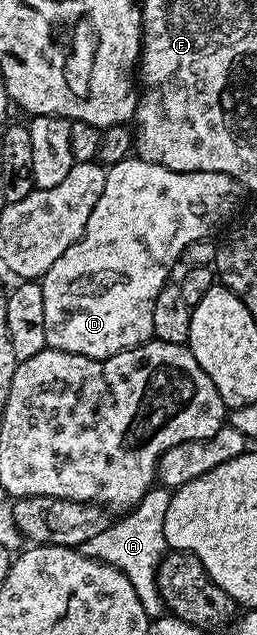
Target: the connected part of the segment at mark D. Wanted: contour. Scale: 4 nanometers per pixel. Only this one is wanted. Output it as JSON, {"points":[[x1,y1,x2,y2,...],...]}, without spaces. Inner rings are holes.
{"points":[[136,155,108,166,103,195,87,219,83,235,55,263,51,263,39,284,43,291,43,312,47,318,47,346,101,361,125,349,134,349,153,337,151,315,159,291,170,280,169,272,179,265,183,251,191,243,210,236,213,224,221,217,225,197,239,186,227,175,203,171,171,171]]}

